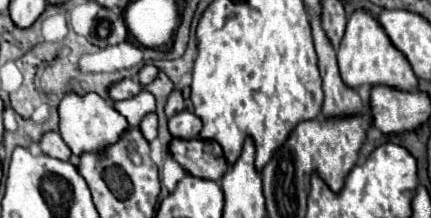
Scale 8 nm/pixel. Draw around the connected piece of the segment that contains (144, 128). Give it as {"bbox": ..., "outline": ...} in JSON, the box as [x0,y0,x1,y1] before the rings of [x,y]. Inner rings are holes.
{"bbox":[139,115,158,142],"outline":[[[146,115],[139,124],[140,131],[143,136],[151,142],[158,134],[158,117],[157,115]]]}

